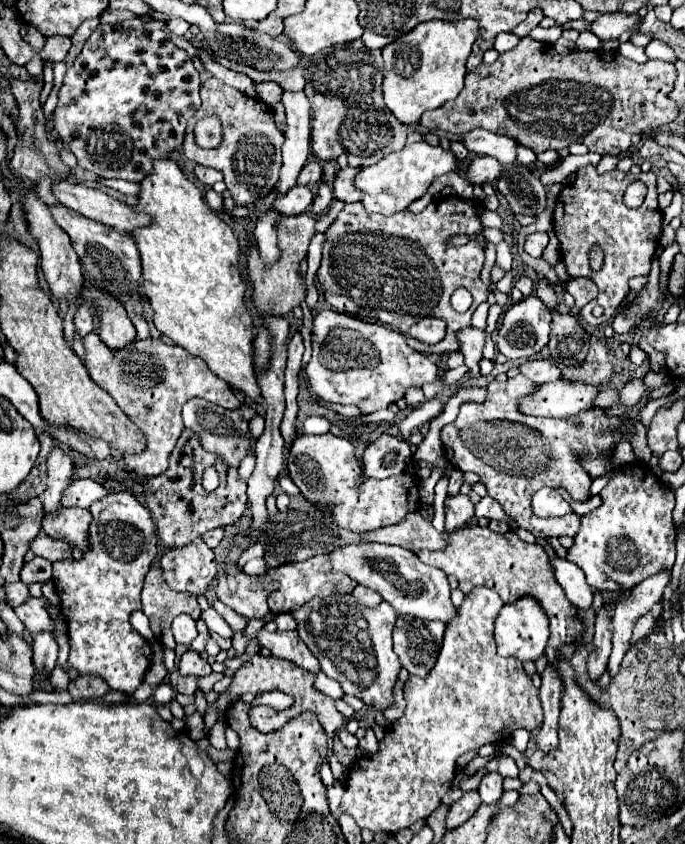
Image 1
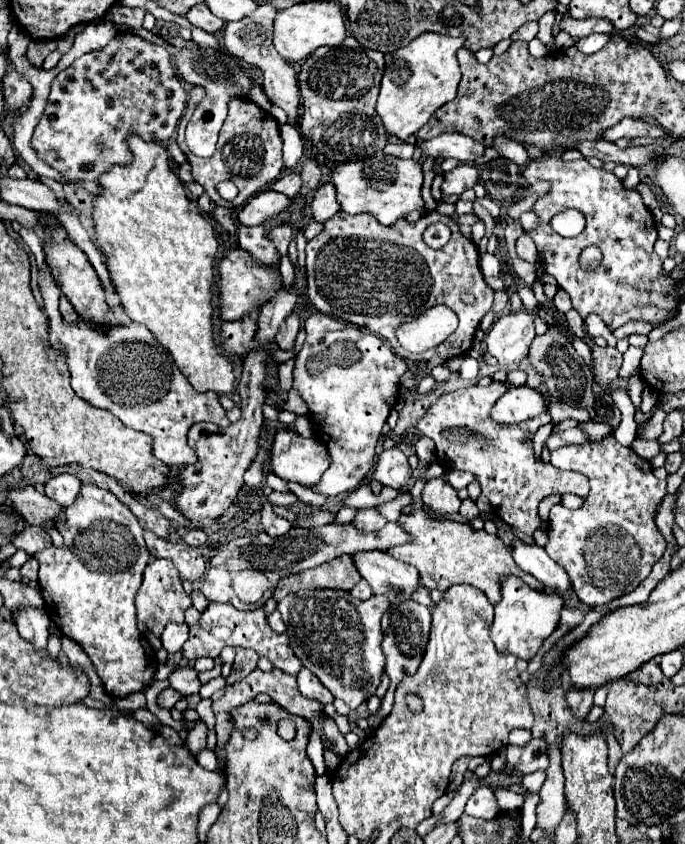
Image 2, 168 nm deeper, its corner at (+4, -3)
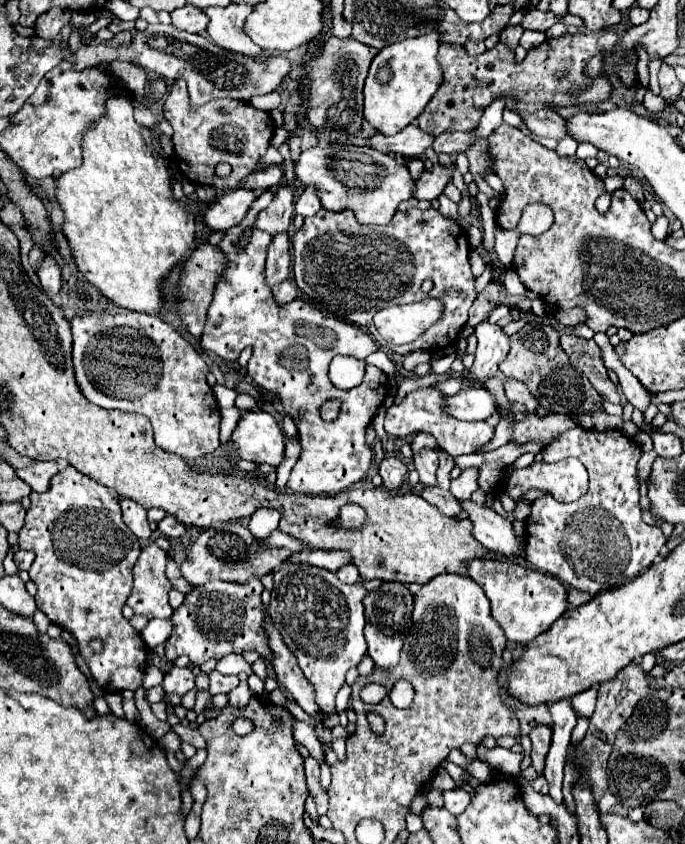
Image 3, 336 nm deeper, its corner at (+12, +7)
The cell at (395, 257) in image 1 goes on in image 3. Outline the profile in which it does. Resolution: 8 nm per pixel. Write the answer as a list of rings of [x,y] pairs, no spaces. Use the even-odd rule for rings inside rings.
[[[416,207],[408,209],[408,211],[396,211],[396,215],[392,217],[392,221],[388,225],[360,225],[360,223],[356,223],[352,211],[348,211],[348,209],[340,211],[340,213],[330,213],[330,211],[320,209],[316,215],[304,219],[302,229],[292,239],[292,247],[294,247],[294,281],[302,289],[302,293],[306,293],[314,305],[332,313],[334,317],[368,329],[370,335],[378,341],[378,345],[392,353],[406,355],[416,349],[434,353],[434,351],[442,351],[442,349],[454,345],[462,327],[468,321],[468,309],[476,299],[474,275],[472,275],[470,263],[468,263],[470,247],[468,247],[466,233],[454,219],[442,217],[432,207],[426,211],[420,211]],[[426,279],[430,279],[434,283],[430,297],[440,299],[444,303],[442,317],[428,331],[424,331],[424,335],[420,335],[416,341],[412,341],[408,345],[394,347],[390,343],[384,343],[384,339],[380,339],[380,333],[376,331],[376,327],[372,323],[374,313],[380,311],[380,307],[406,305],[406,303],[420,301],[424,295],[420,291],[420,285]]]

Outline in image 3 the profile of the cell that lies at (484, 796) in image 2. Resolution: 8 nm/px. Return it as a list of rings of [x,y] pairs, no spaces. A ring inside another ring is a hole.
[[[444,791],[444,809],[448,809],[452,815],[460,815],[464,807],[468,807],[470,795],[466,791]]]

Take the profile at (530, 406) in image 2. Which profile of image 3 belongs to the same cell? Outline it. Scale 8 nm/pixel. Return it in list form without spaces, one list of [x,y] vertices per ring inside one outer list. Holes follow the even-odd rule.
[[[462,387],[456,395],[444,399],[448,415],[460,421],[486,421],[496,417],[496,403],[484,387]]]

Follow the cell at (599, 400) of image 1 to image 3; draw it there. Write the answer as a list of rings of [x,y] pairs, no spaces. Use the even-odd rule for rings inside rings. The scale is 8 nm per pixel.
[[[506,379],[506,381],[504,381],[504,389],[506,389],[506,393],[508,393],[506,397],[508,397],[510,401],[526,405],[528,411],[536,411],[536,407],[538,407],[536,397],[532,397],[532,393],[524,387],[524,383],[520,383],[520,381],[512,381],[512,379]]]

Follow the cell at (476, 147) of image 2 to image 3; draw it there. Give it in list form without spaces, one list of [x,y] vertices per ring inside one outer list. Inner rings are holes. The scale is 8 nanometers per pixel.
[[[406,127],[404,131],[386,137],[386,135],[370,135],[366,139],[366,147],[378,149],[380,153],[386,155],[402,155],[402,157],[420,157],[424,155],[424,149],[428,149],[432,145],[434,137],[432,135],[424,135],[424,131],[420,131],[420,127]]]

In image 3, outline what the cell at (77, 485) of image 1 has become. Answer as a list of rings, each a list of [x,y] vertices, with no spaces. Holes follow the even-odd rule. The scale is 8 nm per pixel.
[[[36,461],[30,467],[16,469],[16,473],[22,481],[26,481],[32,487],[32,491],[44,493],[48,489],[48,483],[50,483],[52,475],[56,475],[56,469],[58,469],[56,461],[46,461],[46,463]]]

